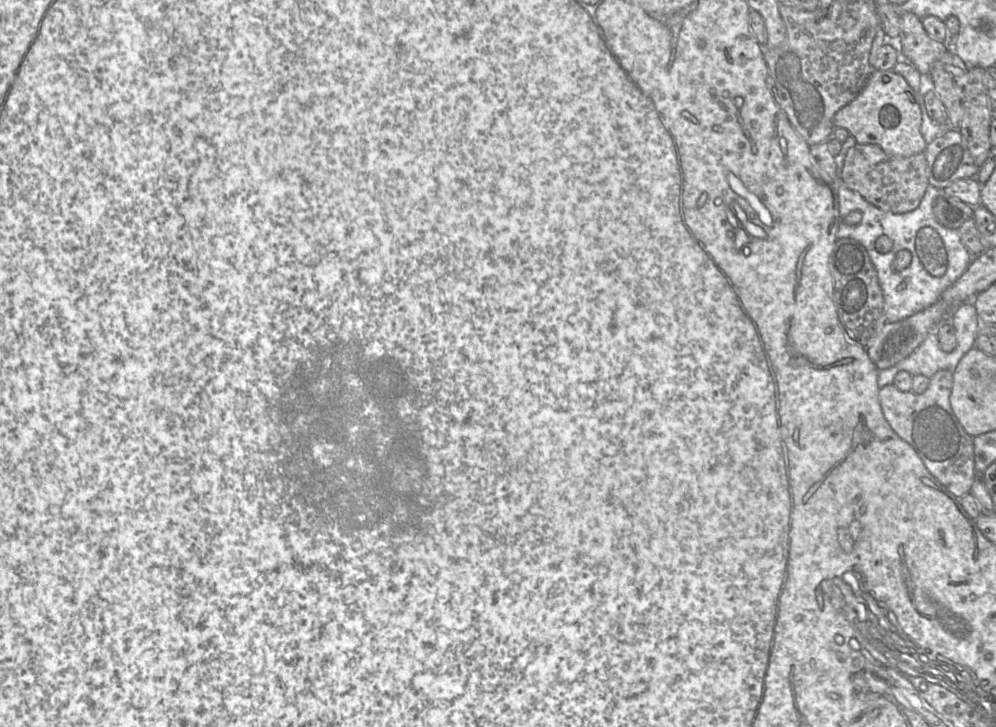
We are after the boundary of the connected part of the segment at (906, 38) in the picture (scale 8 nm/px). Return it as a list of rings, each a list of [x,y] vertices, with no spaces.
[[[899,12],[899,16],[900,34],[893,46],[921,75],[928,75],[932,64],[948,49],[927,34],[918,16],[911,12]]]

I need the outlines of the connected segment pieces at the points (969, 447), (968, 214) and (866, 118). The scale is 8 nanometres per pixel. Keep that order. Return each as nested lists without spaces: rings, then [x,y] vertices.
[[[941,370],[930,378],[928,388],[921,394],[903,392],[895,385],[879,390],[883,414],[892,429],[917,453],[927,470],[958,498],[970,493],[977,478],[974,462],[973,437],[968,434],[951,405],[953,372]]]
[[[941,191],[934,201],[934,215],[946,228],[958,230],[961,225],[973,218],[974,207]]]
[[[873,70],[859,95],[834,116],[835,127],[846,129],[858,144],[880,146],[890,156],[908,157],[924,152],[927,142],[921,133],[922,111],[913,89],[893,71]]]

